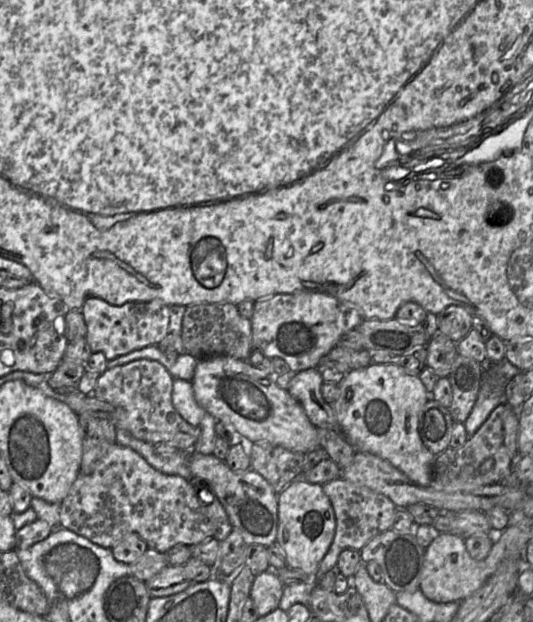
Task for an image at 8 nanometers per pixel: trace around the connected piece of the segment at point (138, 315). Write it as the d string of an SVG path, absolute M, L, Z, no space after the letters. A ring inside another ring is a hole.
M89 297L80 311L87 327L85 339L92 353L104 354L107 361L144 347L157 346L168 334L169 307L163 301L111 305L100 298Z

